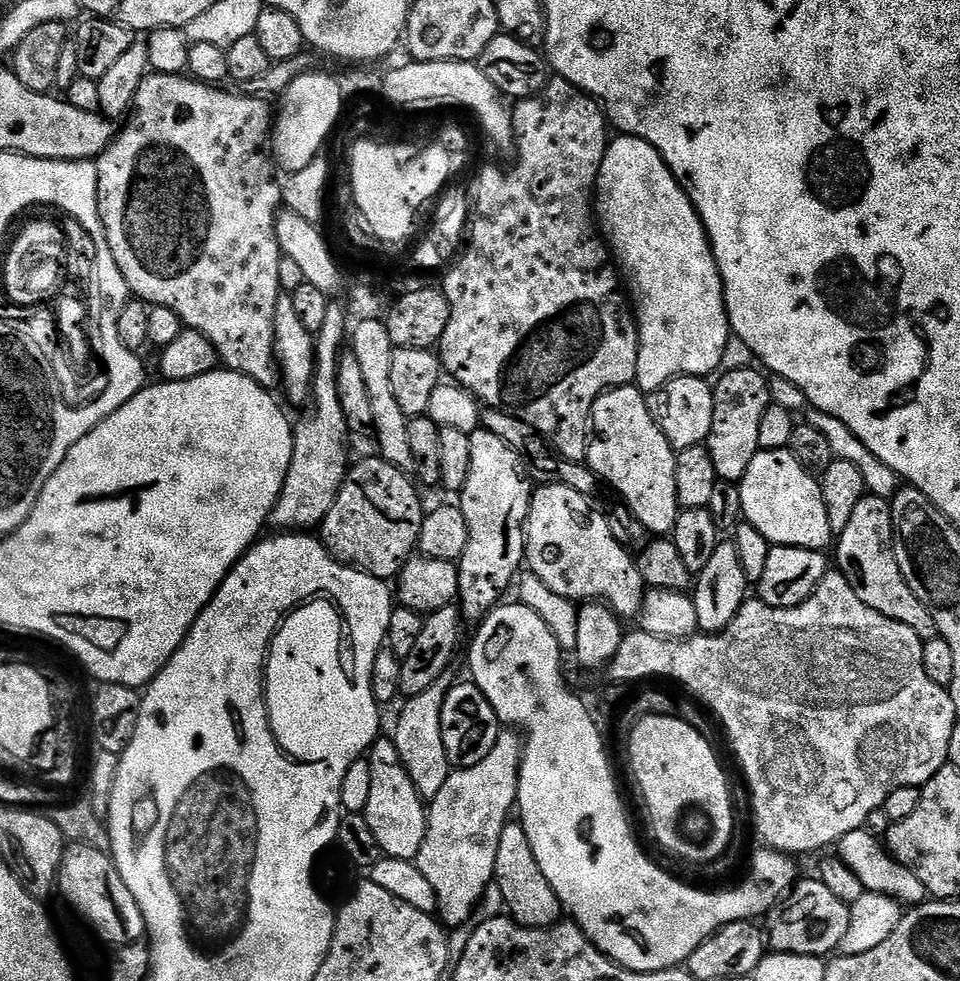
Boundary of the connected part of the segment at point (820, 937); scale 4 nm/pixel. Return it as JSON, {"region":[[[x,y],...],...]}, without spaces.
{"region":[[[819,878],[803,880],[793,887],[777,907],[767,913],[766,944],[772,952],[824,958],[839,949],[842,938],[847,934],[850,908],[834,898],[834,894],[826,890]]]}

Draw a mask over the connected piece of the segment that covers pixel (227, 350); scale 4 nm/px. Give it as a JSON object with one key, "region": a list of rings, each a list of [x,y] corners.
{"region":[[[152,72],[144,77],[138,86],[136,97],[127,117],[128,125],[119,129],[118,135],[108,149],[95,161],[96,193],[100,207],[100,221],[106,234],[106,242],[114,254],[122,278],[126,278],[129,293],[151,306],[166,306],[180,319],[185,329],[206,337],[220,355],[220,364],[227,371],[237,372],[269,390],[281,383],[280,369],[276,366],[274,350],[274,314],[276,303],[282,295],[278,282],[278,262],[282,258],[276,237],[276,218],[281,211],[281,181],[276,181],[273,161],[270,159],[270,137],[274,127],[273,109],[268,109],[269,101],[259,96],[245,96],[239,91],[223,92],[220,86],[201,84],[199,80],[181,74],[171,76]]]}

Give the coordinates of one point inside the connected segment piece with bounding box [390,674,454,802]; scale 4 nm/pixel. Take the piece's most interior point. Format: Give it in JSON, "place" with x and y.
{"place":[418,738]}

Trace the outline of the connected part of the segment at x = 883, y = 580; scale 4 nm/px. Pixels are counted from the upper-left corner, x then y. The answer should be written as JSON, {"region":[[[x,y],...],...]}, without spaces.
{"region":[[[866,494],[862,502],[858,502],[846,530],[842,530],[835,541],[835,548],[835,567],[844,575],[846,582],[850,582],[850,590],[854,590],[854,594],[858,594],[858,598],[862,598],[870,610],[878,610],[878,614],[894,622],[902,622],[902,626],[910,626],[910,630],[914,630],[922,641],[940,635],[930,610],[922,606],[914,590],[910,590],[906,578],[902,578],[892,537],[892,506],[889,501]]]}

